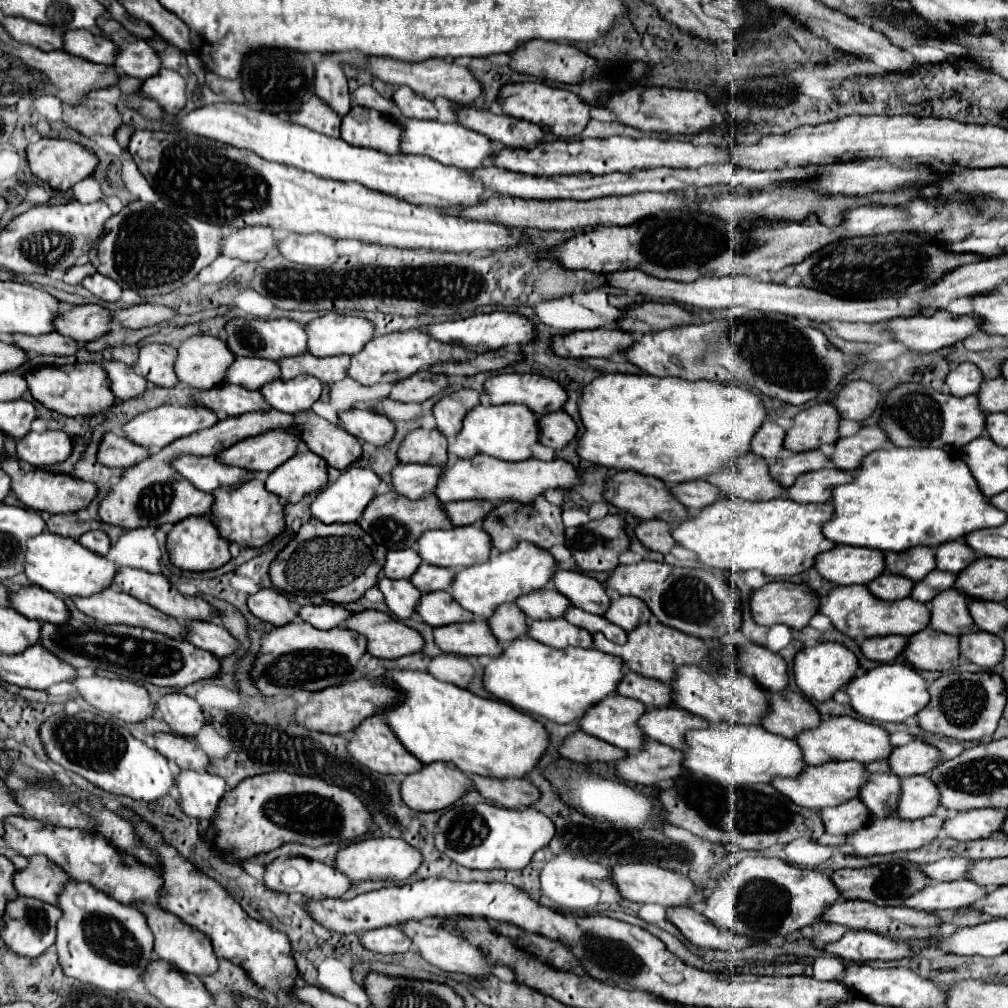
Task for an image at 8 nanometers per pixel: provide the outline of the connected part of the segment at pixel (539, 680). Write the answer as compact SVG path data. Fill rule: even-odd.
M530 636L504 646L502 656L492 660L484 672L484 688L496 698L536 718L548 718L558 724L580 720L588 708L616 692L624 678L624 662L596 648L554 650Z

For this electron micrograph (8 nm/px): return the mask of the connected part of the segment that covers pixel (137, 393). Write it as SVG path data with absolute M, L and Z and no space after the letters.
M110 360L102 364L110 384L112 384L112 392L118 400L130 400L130 398L140 398L144 396L144 392L148 390L148 382L130 366Z

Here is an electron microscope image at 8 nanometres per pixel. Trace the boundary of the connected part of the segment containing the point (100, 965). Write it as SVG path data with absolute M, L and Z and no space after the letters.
M70 880L58 894L62 918L56 924L56 950L66 976L106 990L128 990L154 960L152 932L138 908L116 902L92 884Z

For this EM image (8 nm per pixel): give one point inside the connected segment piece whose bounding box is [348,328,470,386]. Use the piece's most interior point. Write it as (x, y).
(392, 357)

